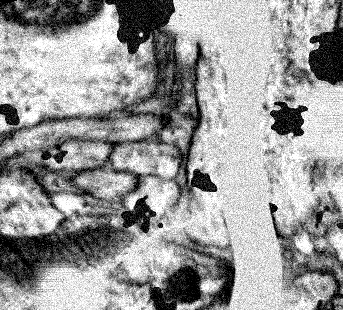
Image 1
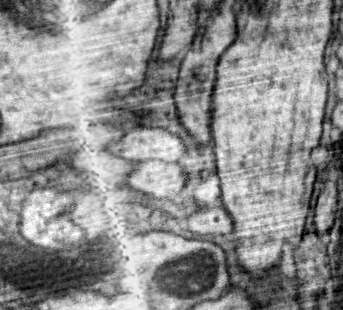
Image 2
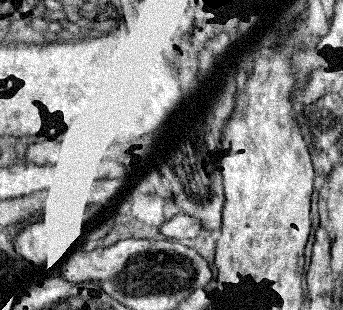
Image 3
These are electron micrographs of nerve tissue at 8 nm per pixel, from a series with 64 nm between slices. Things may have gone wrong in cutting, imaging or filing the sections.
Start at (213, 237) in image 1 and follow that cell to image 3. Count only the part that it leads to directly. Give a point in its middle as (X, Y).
(181, 227)

